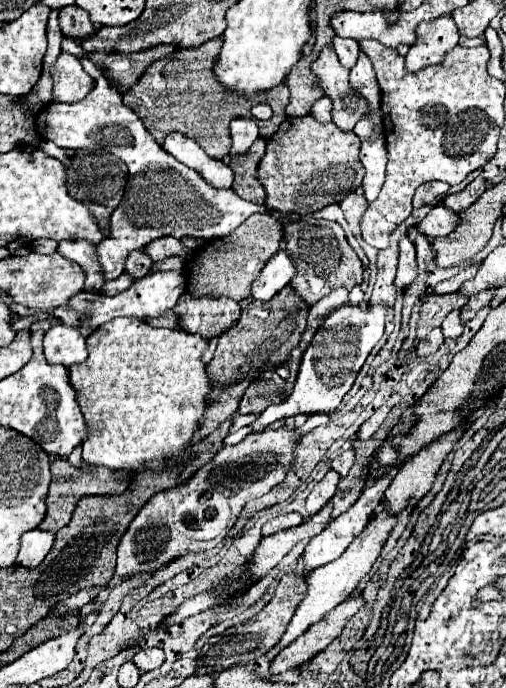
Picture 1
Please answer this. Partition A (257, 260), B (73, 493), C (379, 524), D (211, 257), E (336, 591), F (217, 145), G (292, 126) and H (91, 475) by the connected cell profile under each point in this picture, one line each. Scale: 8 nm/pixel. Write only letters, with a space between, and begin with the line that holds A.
A D
B H
C E
F
G

